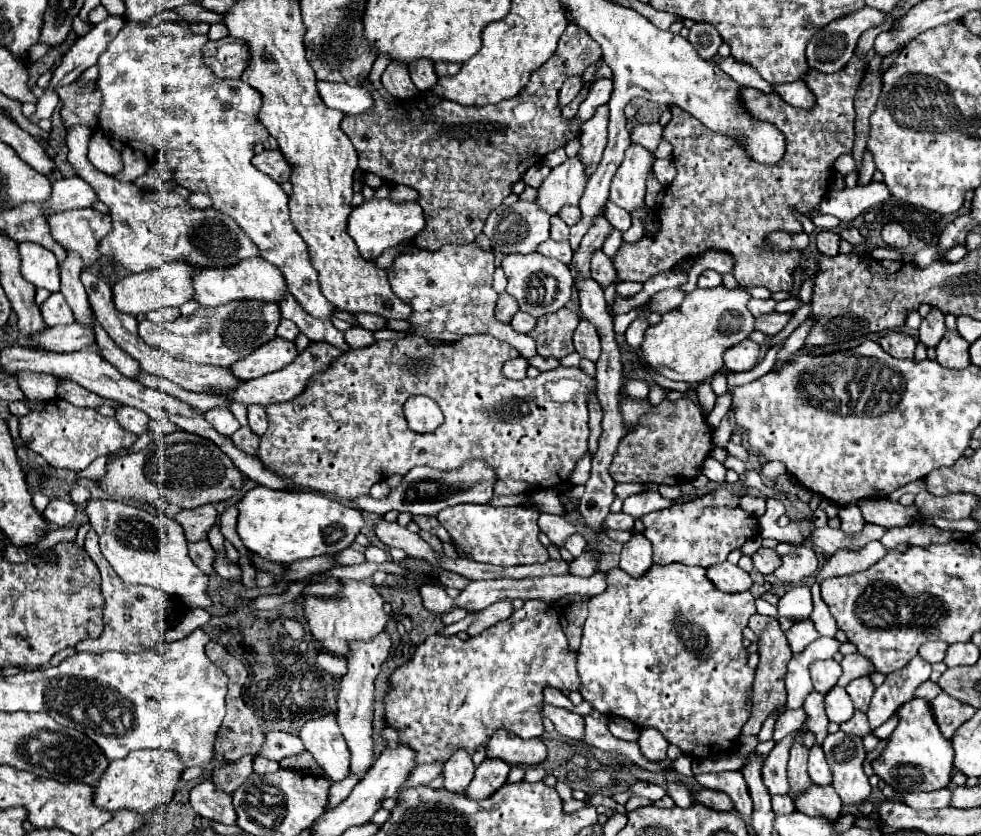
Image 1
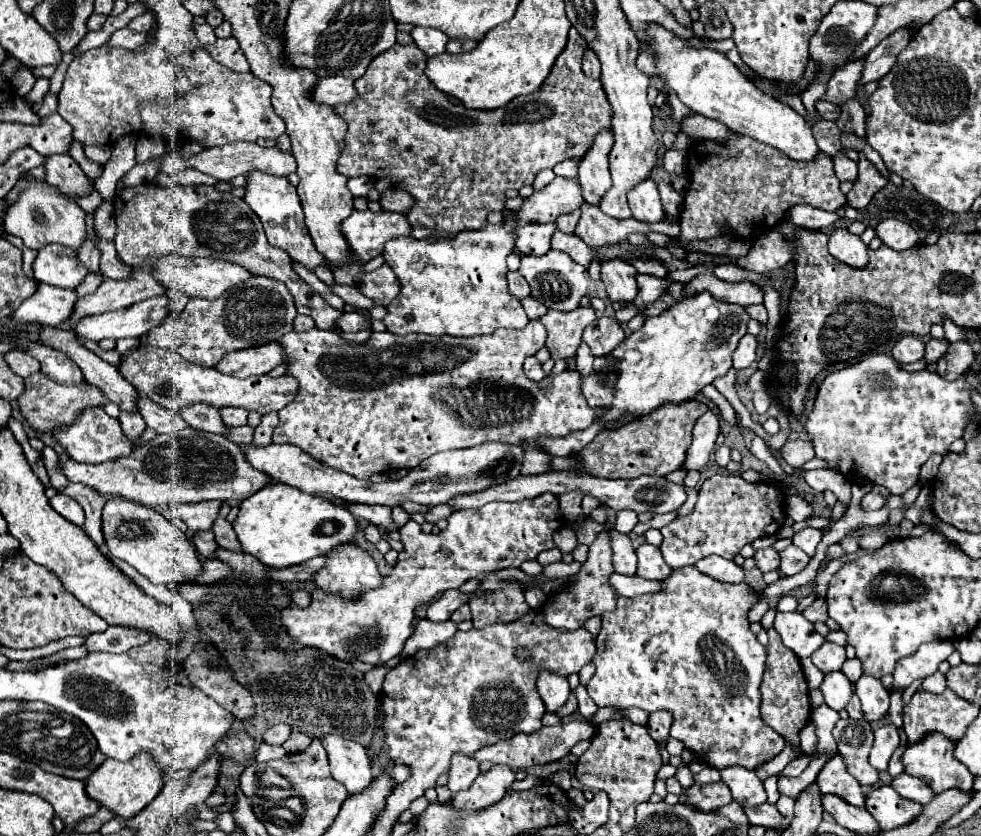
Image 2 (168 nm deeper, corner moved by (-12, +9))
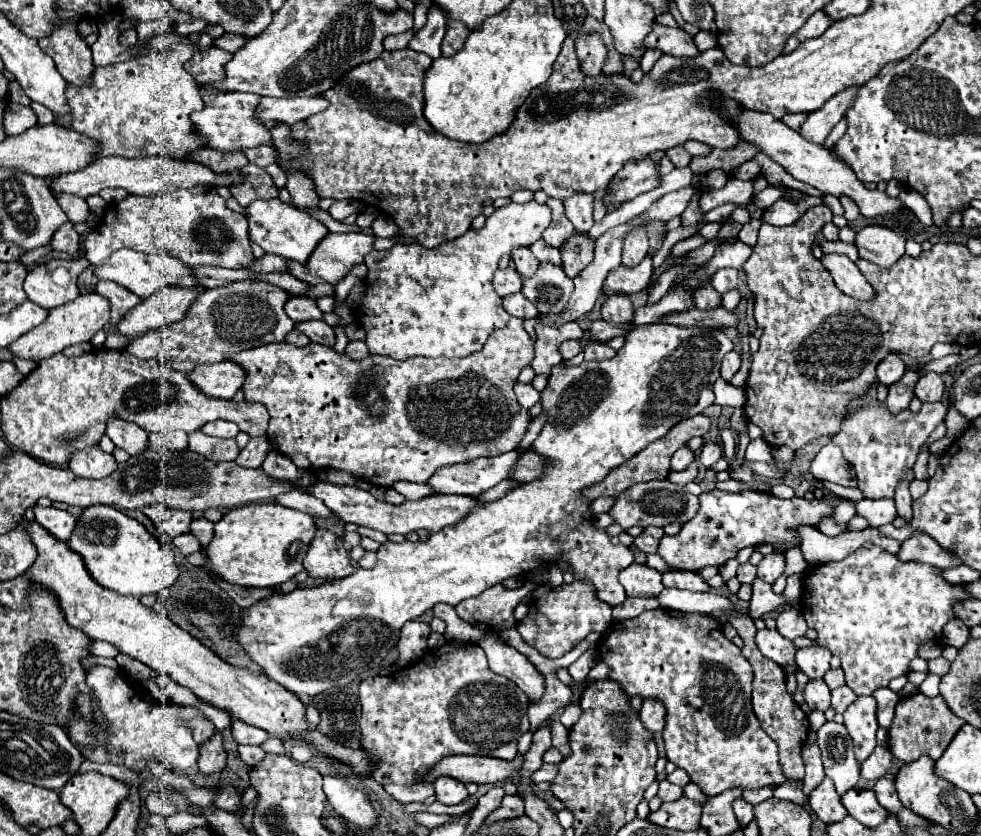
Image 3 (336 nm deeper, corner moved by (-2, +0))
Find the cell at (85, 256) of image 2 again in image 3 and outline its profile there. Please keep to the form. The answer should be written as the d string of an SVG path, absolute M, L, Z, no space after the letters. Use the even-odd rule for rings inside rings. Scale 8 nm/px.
M65 222L63 226L59 226L59 230L55 230L55 234L51 238L51 248L53 250L75 254L77 246L79 246L79 234L75 232L71 222Z

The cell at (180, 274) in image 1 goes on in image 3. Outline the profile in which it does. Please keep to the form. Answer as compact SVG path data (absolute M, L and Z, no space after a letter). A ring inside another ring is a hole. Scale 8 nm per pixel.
M95 292L81 294L77 300L47 312L47 318L35 330L29 330L27 334L19 336L19 340L15 340L9 346L9 350L15 358L31 360L31 362L37 364L37 362L61 352L67 346L89 342L107 324L107 320L109 320L109 302Z

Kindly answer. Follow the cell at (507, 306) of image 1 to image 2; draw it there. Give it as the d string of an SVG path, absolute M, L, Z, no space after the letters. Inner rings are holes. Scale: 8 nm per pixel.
M519 271L509 273L507 279L509 279L509 293L513 297L517 297L519 301L525 299L525 297L529 297L529 285L527 285L527 281L523 279L523 275Z

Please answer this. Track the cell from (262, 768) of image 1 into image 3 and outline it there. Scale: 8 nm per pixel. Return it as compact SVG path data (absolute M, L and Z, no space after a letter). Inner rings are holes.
M239 746L239 756L247 766L255 766L259 760L265 758L265 752L259 746Z

